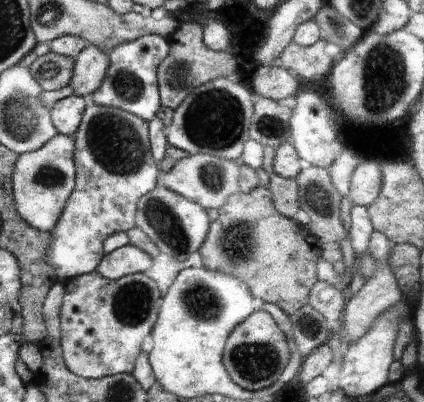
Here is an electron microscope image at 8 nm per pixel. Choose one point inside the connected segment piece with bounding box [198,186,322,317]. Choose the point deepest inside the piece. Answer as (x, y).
(282, 267)

